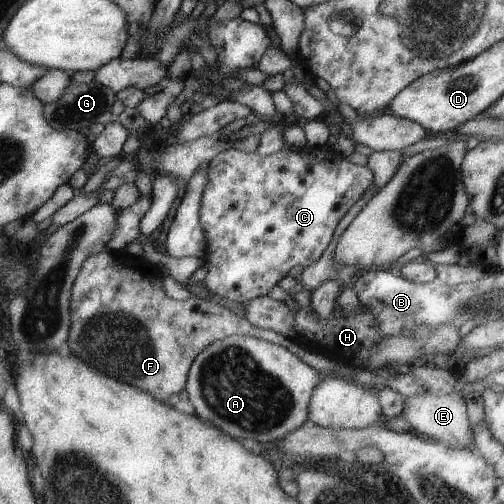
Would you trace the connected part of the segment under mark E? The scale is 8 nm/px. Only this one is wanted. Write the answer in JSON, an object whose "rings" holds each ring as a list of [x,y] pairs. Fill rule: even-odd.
{"rings":[[[461,393],[446,396],[428,396],[428,394],[407,396],[404,400],[403,415],[406,422],[416,430],[417,434],[432,436],[432,438],[444,442],[450,448],[458,448],[458,450],[462,450],[462,448],[474,449],[469,407]]]}

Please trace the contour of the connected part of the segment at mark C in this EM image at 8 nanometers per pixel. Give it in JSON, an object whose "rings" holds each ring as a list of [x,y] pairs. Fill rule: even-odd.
{"rings":[[[232,146],[218,153],[216,158],[212,158],[208,165],[208,186],[204,188],[204,192],[202,193],[199,210],[200,220],[208,240],[208,248],[204,256],[204,269],[208,271],[205,278],[206,288],[218,294],[218,296],[230,298],[234,302],[244,303],[256,297],[266,296],[280,280],[288,276],[288,272],[290,272],[293,266],[300,264],[300,266],[306,268],[313,262],[318,262],[320,256],[324,254],[324,251],[328,248],[330,242],[332,242],[338,223],[344,218],[346,212],[362,198],[364,192],[366,192],[373,182],[373,172],[368,166],[356,165],[346,159],[344,155],[335,149],[326,152],[326,149],[318,147],[299,150],[298,152],[288,150],[288,148],[284,147],[270,156],[260,156],[255,152],[251,153],[233,149]]]}

